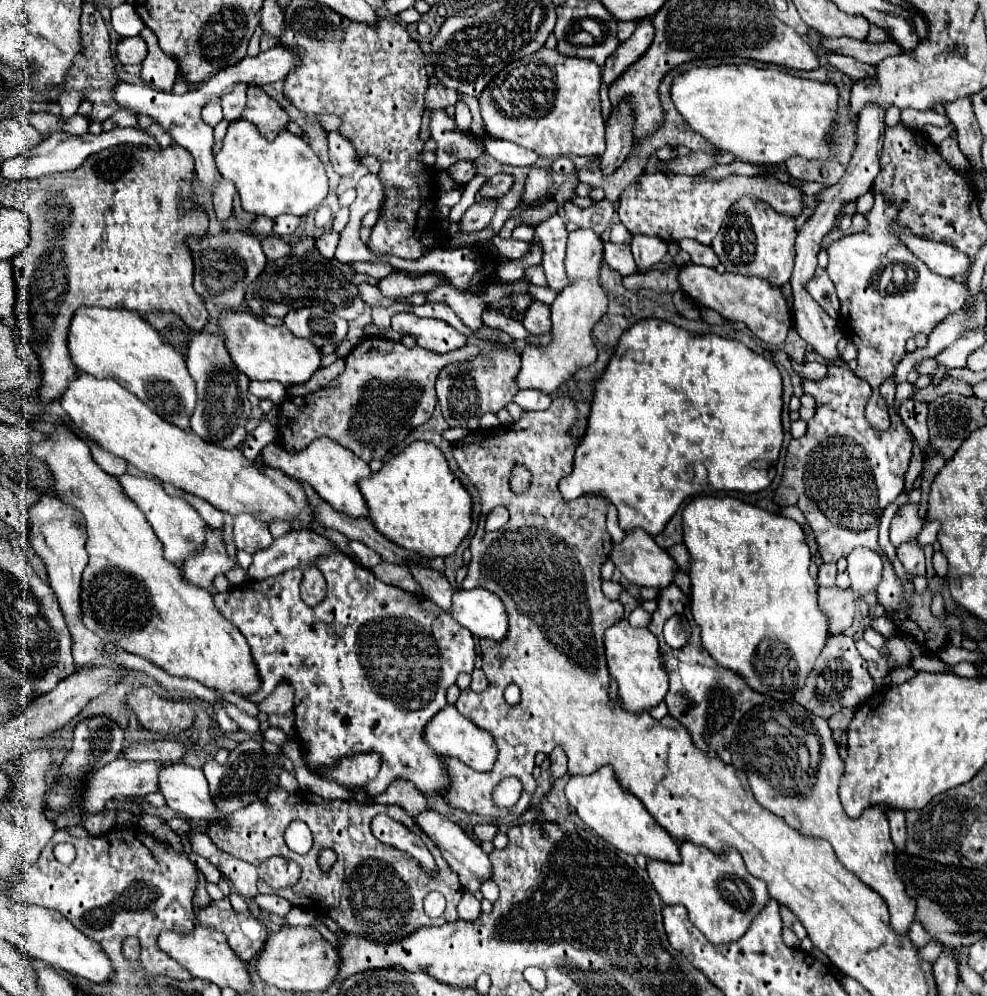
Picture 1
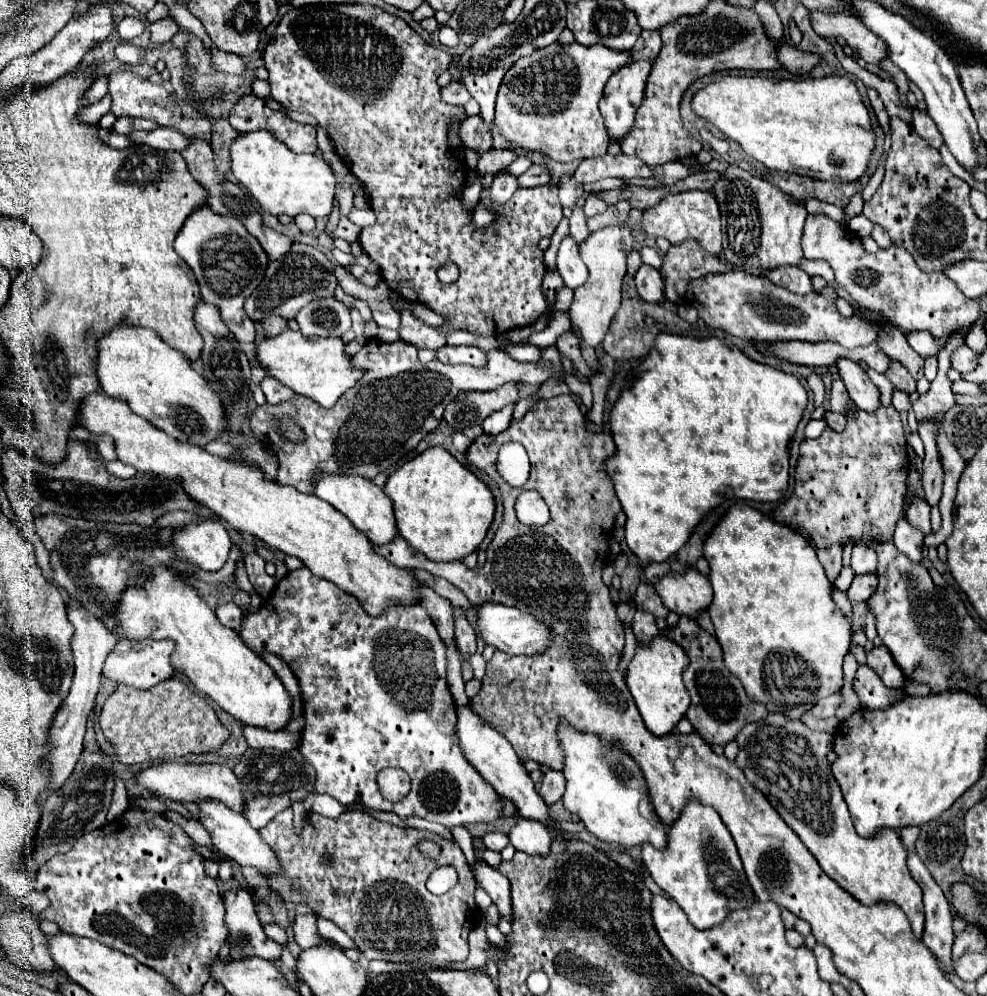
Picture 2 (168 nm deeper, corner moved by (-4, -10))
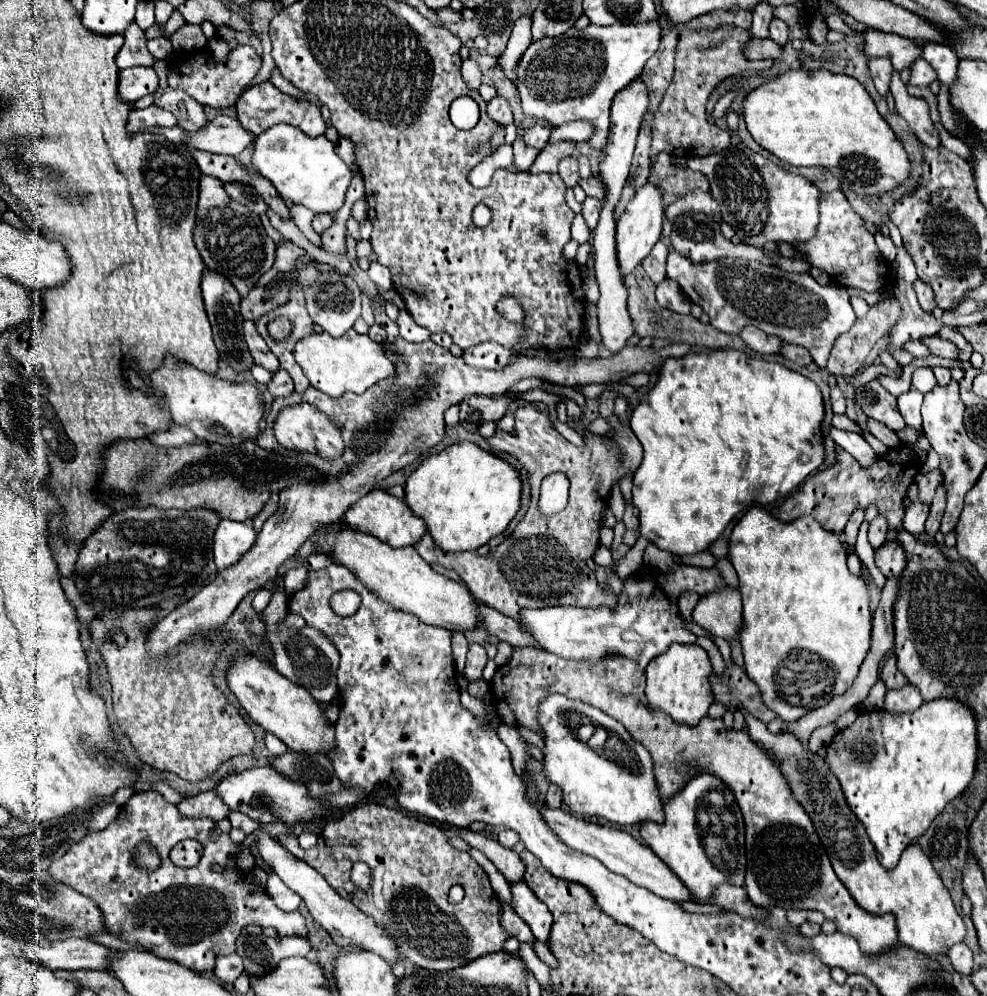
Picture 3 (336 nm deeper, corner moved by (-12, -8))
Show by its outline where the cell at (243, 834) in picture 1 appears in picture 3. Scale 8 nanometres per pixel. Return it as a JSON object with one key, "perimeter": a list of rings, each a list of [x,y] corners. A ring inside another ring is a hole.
{"perimeter":[[[368,803],[360,805],[356,809],[350,809],[340,819],[332,819],[324,825],[318,845],[314,849],[304,851],[298,847],[296,835],[278,835],[278,841],[298,859],[306,861],[310,867],[314,867],[330,885],[332,889],[340,889],[340,885],[350,885],[350,893],[354,893],[354,903],[362,913],[368,913],[376,921],[376,925],[384,925],[384,931],[388,931],[388,937],[396,941],[396,949],[400,949],[400,959],[420,967],[420,969],[434,969],[434,971],[448,971],[462,967],[474,959],[478,959],[484,953],[500,951],[504,939],[508,933],[498,923],[498,911],[500,901],[496,893],[490,887],[486,871],[464,851],[458,851],[452,847],[444,835],[442,829],[436,823],[422,821],[412,815],[400,813],[400,809]],[[356,861],[362,861],[370,867],[372,879],[368,889],[358,889],[350,881],[350,871]],[[452,885],[464,887],[466,895],[458,905],[448,903],[448,891]]]}

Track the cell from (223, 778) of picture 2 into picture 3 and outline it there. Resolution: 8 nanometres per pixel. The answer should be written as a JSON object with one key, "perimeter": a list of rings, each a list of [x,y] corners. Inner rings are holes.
{"perimeter":[[[254,767],[242,773],[230,773],[226,775],[216,787],[214,793],[228,805],[230,811],[240,811],[248,817],[252,817],[258,823],[272,823],[272,821],[282,821],[288,825],[294,825],[298,819],[312,821],[318,817],[324,817],[332,807],[312,799],[306,795],[306,789],[280,773],[276,773],[270,767]]]}

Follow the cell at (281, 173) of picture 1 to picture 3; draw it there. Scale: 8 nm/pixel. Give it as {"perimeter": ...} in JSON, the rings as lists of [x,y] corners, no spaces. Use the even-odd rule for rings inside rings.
{"perimeter":[[[278,123],[254,139],[252,169],[272,181],[288,205],[304,205],[314,213],[336,213],[344,205],[344,195],[352,173],[334,153],[334,145],[322,135],[310,139],[300,129]]]}

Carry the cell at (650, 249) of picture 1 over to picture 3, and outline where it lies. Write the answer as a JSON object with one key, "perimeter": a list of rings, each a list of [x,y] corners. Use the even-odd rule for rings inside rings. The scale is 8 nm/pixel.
{"perimeter":[[[664,279],[662,283],[656,285],[656,299],[662,307],[676,311],[676,313],[690,313],[690,301],[688,297],[682,293],[680,285],[676,285],[676,281],[672,279]]]}

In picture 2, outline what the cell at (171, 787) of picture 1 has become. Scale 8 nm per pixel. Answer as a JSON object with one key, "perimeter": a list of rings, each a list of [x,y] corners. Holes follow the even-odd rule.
{"perimeter":[[[198,803],[200,809],[202,809],[202,825],[210,831],[212,835],[212,841],[214,841],[214,847],[226,855],[228,859],[236,861],[238,865],[242,867],[254,867],[258,871],[264,871],[268,875],[276,875],[282,867],[280,867],[280,861],[276,857],[276,853],[264,843],[264,839],[260,837],[260,833],[246,821],[244,815],[240,813],[234,813],[234,811],[228,811],[226,807],[222,807],[222,803]]]}

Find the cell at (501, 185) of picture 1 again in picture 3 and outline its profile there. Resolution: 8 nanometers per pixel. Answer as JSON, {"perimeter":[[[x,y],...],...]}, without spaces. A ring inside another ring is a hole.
{"perimeter":[[[560,141],[556,145],[550,145],[546,149],[542,149],[534,161],[534,165],[530,167],[530,173],[558,173],[558,163],[574,153],[574,143],[572,141]]]}

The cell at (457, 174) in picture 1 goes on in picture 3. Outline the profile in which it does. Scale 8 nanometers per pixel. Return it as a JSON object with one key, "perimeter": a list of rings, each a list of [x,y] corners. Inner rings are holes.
{"perimeter":[[[536,123],[532,127],[528,127],[524,131],[524,143],[530,145],[530,147],[536,147],[536,149],[542,149],[550,137],[550,125],[542,125],[542,123]]]}

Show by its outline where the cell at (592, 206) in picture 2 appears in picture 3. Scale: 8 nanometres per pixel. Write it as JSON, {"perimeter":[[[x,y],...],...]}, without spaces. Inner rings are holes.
{"perimeter":[[[588,197],[588,199],[582,203],[582,217],[586,219],[586,223],[588,223],[590,229],[596,227],[596,221],[598,221],[598,217],[600,217],[600,205],[602,205],[602,201],[598,201],[598,199],[594,199],[594,197]]]}

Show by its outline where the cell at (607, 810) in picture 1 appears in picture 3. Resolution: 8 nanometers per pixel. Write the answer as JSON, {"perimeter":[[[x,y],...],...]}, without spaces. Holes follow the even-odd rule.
{"perimeter":[[[550,695],[542,701],[538,721],[544,729],[544,773],[550,783],[556,783],[564,793],[564,803],[588,817],[598,817],[614,825],[638,825],[646,821],[664,823],[664,803],[654,779],[654,763],[650,753],[630,737],[630,733],[616,719],[586,703],[568,699],[564,695]],[[574,715],[586,715],[594,727],[604,727],[616,733],[634,753],[634,771],[618,761],[610,761],[594,753],[574,735]]]}

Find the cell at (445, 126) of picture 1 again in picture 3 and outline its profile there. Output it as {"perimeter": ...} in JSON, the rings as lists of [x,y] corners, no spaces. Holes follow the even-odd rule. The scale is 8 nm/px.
{"perimeter":[[[494,97],[488,103],[488,117],[492,117],[492,121],[496,121],[498,125],[510,125],[512,123],[512,111],[510,105],[506,103],[504,97]]]}

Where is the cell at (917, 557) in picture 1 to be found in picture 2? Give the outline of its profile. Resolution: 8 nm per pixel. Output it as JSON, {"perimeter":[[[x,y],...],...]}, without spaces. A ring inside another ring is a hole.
{"perimeter":[[[900,519],[896,525],[894,533],[894,543],[900,553],[908,555],[912,561],[922,561],[922,543],[924,543],[924,533],[918,527],[912,527],[908,519]]]}

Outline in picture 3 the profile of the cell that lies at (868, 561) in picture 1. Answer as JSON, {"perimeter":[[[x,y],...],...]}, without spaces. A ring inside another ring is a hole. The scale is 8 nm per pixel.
{"perimeter":[[[876,517],[872,523],[870,523],[870,529],[868,529],[868,541],[874,549],[880,547],[880,543],[886,541],[886,535],[888,535],[888,525],[886,525],[886,519],[884,517]]]}

